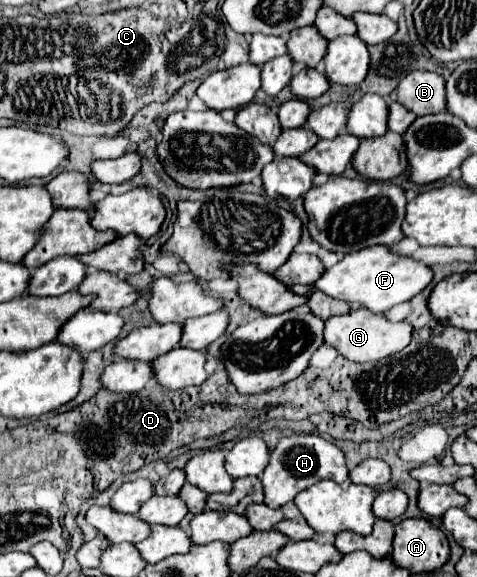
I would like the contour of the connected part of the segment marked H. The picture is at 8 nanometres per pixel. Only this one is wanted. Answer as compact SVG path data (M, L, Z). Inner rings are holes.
M292 434L288 438L282 438L278 446L270 452L270 462L262 472L264 504L270 508L282 508L284 504L292 502L298 492L310 488L324 478L330 478L336 484L344 484L348 480L348 470L344 462L346 460L342 450L318 434Z

